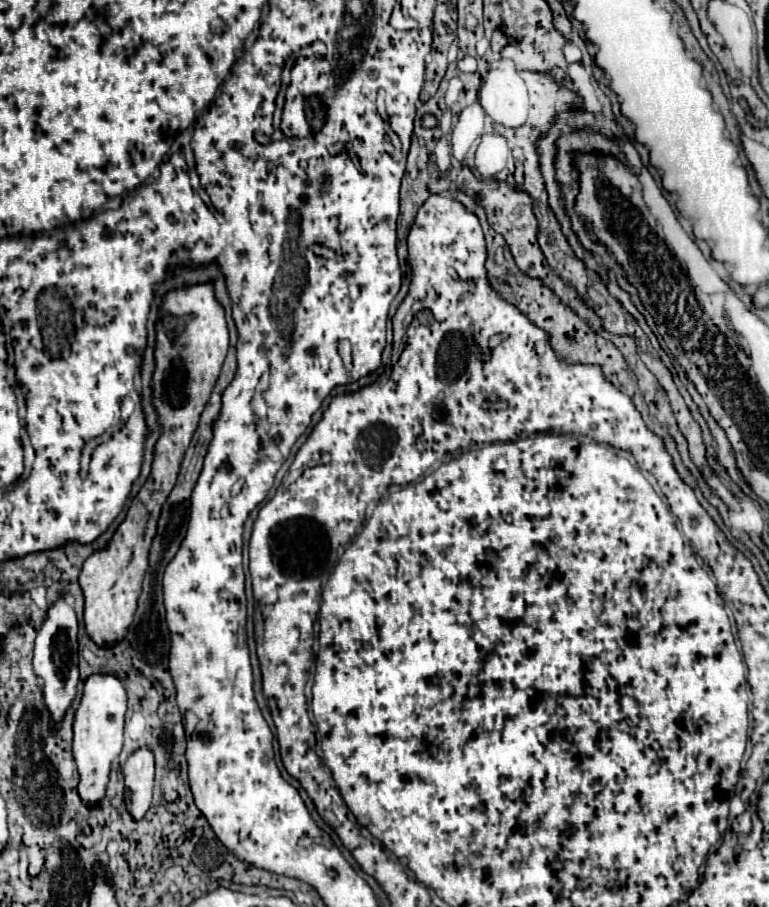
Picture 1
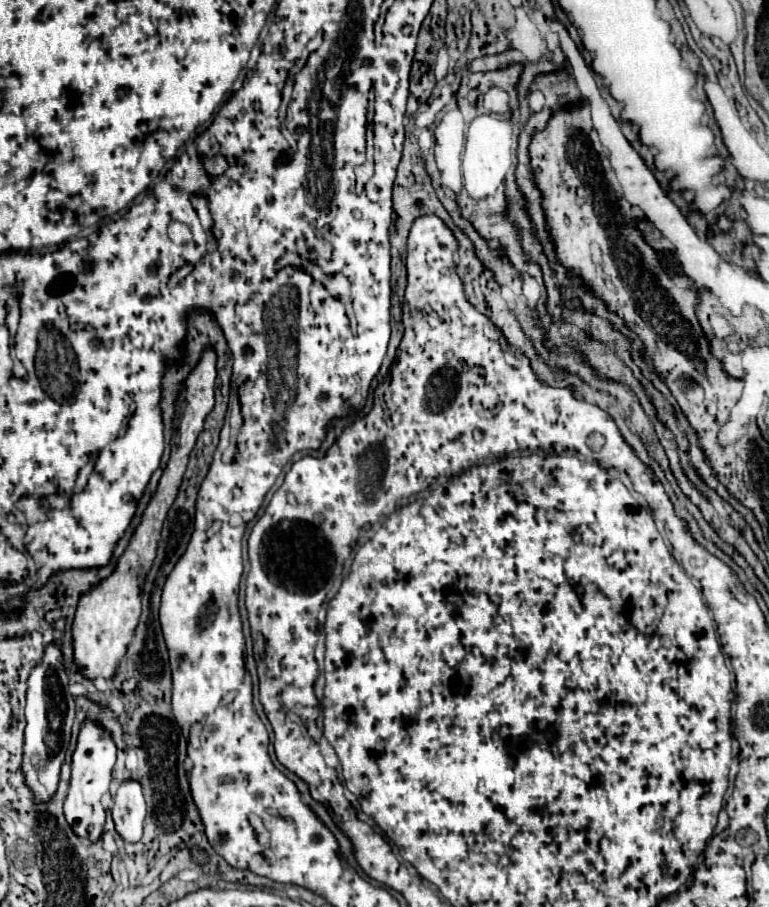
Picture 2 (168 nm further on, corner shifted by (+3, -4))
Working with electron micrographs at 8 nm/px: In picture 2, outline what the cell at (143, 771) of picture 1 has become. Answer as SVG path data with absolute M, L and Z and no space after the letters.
M127 779L119 785L113 797L113 821L117 833L125 841L139 841L143 835L143 821L147 815L147 805L143 797L143 787L135 779Z

